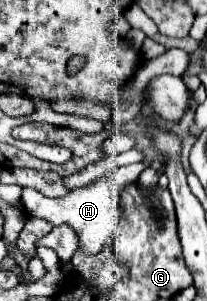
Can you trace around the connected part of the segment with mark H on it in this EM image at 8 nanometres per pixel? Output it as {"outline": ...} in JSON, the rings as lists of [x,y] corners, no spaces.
{"outline":[[[98,180],[98,182],[92,182],[84,188],[76,188],[74,192],[70,192],[68,196],[64,198],[50,198],[50,196],[44,196],[42,192],[38,192],[36,188],[32,186],[24,186],[22,188],[22,202],[24,202],[24,208],[30,216],[36,216],[36,218],[44,218],[48,222],[52,222],[54,226],[58,224],[70,224],[78,238],[80,238],[80,248],[84,248],[88,254],[96,254],[100,252],[102,244],[110,238],[110,234],[114,232],[116,224],[118,224],[118,210],[116,210],[116,204],[114,204],[114,198],[116,198],[116,192],[112,192],[106,184],[106,180]]]}

